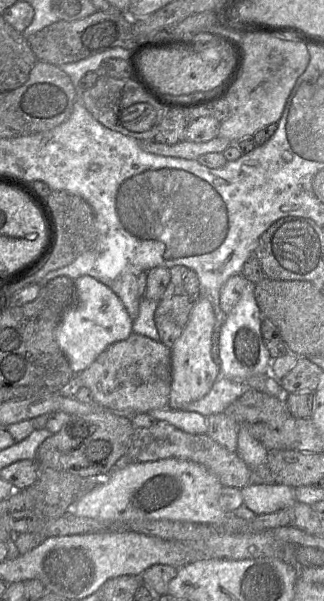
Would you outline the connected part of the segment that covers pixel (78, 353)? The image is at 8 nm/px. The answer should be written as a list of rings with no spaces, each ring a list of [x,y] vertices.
[[[83,275],[75,281],[76,304],[63,316],[56,329],[56,340],[74,374],[80,374],[110,345],[127,339],[133,320],[123,302],[107,285],[92,276]]]

